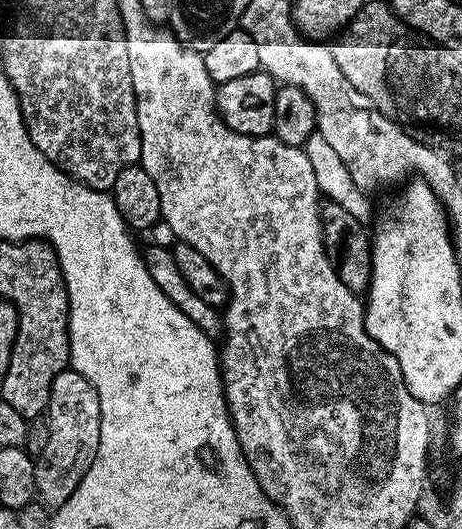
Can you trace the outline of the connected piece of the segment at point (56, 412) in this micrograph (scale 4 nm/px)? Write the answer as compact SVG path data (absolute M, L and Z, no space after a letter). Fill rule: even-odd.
M75 370L61 371L51 385L47 418L49 421L47 449L43 449L43 453L36 460L35 481L40 502L58 509L75 493L99 453L101 410L99 393L95 393L95 385L91 385L87 377L83 377Z

